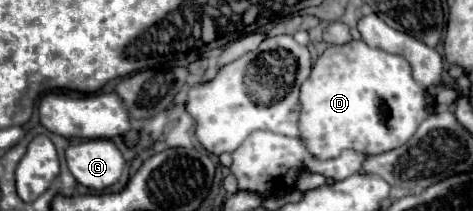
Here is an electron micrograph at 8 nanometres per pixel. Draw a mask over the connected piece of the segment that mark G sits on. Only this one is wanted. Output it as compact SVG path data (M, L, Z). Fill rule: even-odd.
M111 140L75 142L67 148L69 170L75 180L91 190L105 190L113 186L123 172L125 160Z

